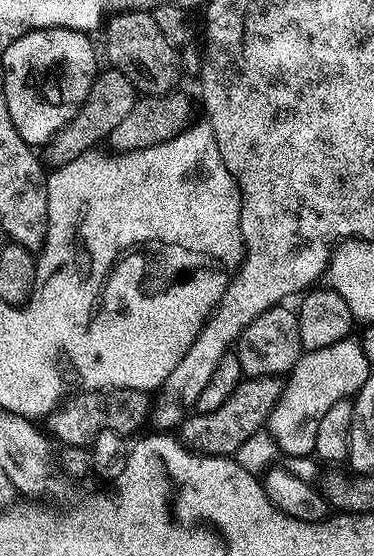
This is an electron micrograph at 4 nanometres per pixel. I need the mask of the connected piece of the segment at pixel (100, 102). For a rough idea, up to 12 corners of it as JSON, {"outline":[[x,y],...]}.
{"outline":[[100,70],[81,109],[41,148],[48,168],[69,165],[133,109],[125,73]]}

